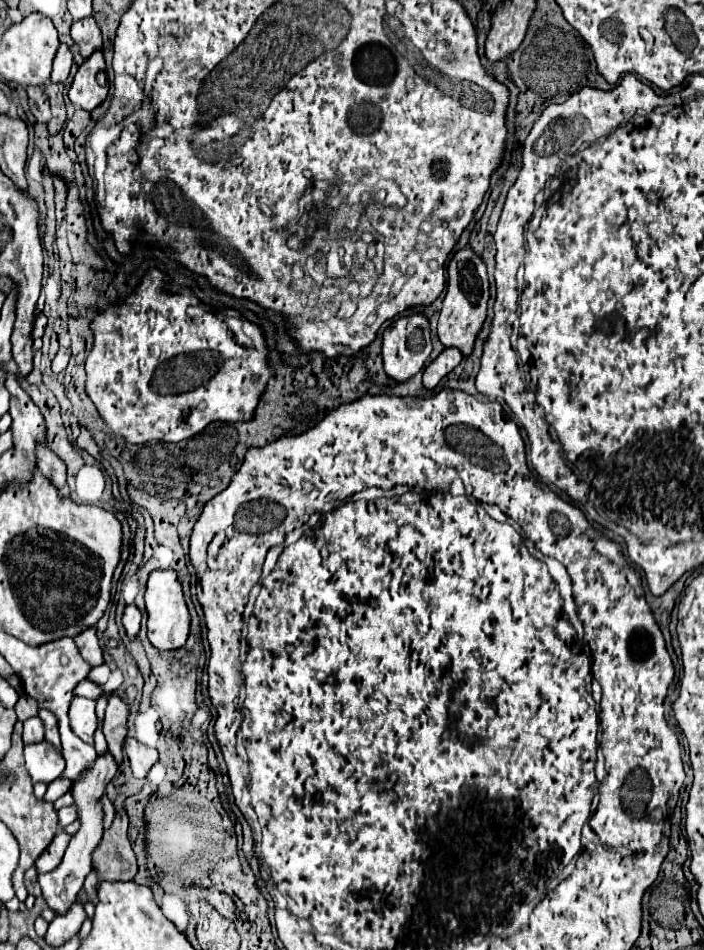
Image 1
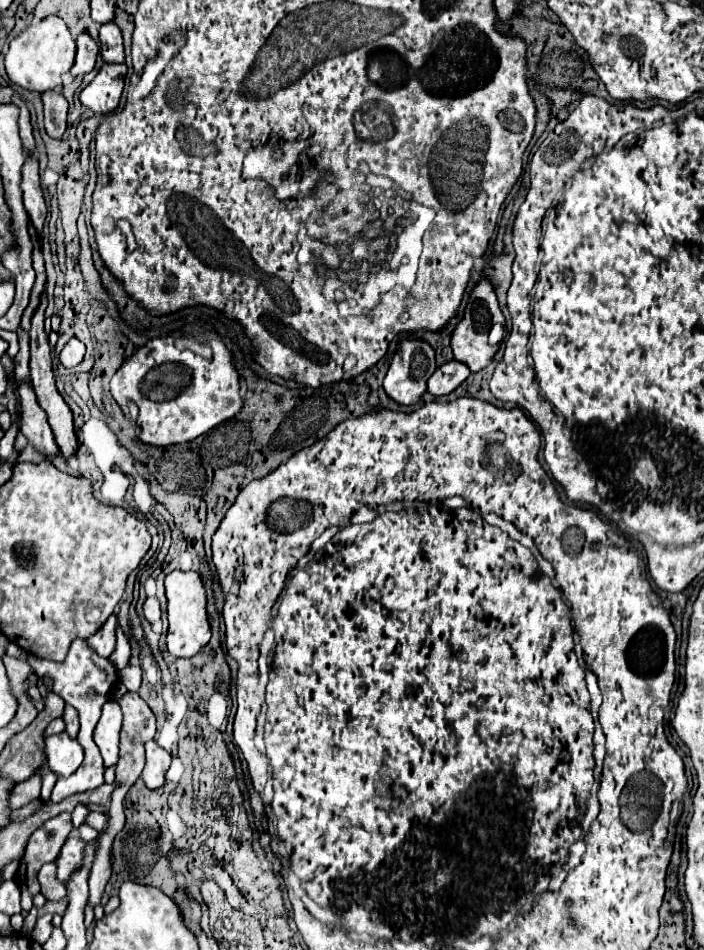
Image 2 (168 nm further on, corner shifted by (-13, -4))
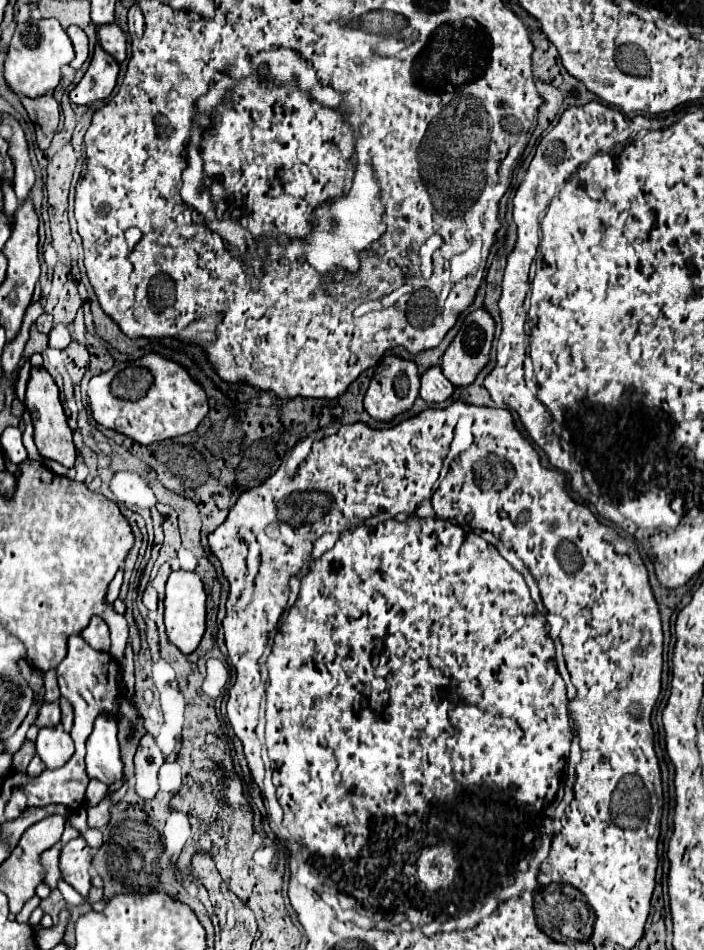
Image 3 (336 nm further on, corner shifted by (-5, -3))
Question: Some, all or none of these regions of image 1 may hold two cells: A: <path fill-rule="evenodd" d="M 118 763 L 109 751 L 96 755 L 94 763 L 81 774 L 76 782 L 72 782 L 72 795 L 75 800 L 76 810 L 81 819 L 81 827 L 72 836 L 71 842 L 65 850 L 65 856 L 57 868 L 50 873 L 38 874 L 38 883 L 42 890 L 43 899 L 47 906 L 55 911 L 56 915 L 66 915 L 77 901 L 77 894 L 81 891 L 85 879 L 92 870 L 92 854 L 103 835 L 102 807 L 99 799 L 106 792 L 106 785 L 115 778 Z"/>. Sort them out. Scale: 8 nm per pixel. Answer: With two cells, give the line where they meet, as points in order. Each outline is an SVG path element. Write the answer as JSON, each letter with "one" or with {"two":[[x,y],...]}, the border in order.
{"A":"one"}

